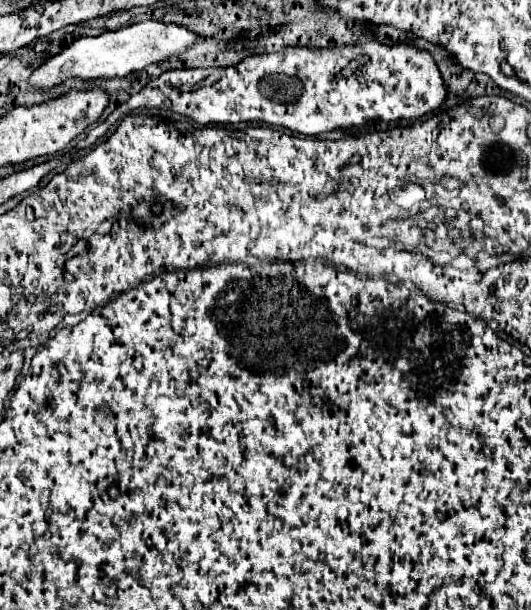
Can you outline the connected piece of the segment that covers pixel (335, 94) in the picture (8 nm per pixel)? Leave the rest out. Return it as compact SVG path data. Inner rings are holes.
M294 47L294 49L282 49L278 53L264 53L264 55L250 55L242 59L234 67L226 69L176 69L168 71L162 77L148 83L148 87L142 91L142 95L148 95L148 105L164 105L164 109L174 111L178 115L184 115L192 119L198 125L208 123L240 123L240 121L260 121L274 127L286 127L292 133L300 135L318 135L324 131L332 131L338 127L354 127L364 125L370 119L380 121L398 121L398 119L418 119L426 113L436 111L448 97L448 85L442 79L442 73L426 51L426 65L424 73L422 69L416 71L416 61L412 57L412 85L410 93L392 93L386 89L386 83L380 79L374 79L372 91L362 93L362 81L360 81L360 59L350 61L350 47L342 49L306 49L306 47Z

